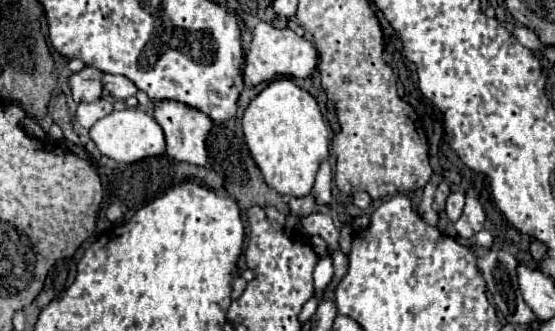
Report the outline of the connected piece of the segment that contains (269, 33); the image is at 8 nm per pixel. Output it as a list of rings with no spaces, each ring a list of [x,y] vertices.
[[[258,21],[252,29],[252,43],[246,55],[246,63],[244,63],[244,85],[256,87],[258,83],[270,81],[274,77],[306,79],[316,71],[318,63],[320,63],[318,51],[312,41],[296,35],[290,29],[276,29],[266,21]]]

